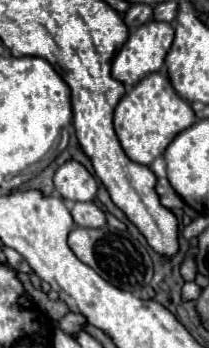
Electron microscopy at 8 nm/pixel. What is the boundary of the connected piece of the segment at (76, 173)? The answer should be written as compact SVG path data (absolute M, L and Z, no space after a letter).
M69 160L63 166L59 166L59 170L55 172L55 188L57 192L67 200L67 202L89 202L97 196L97 182L91 176L91 172L75 162Z

